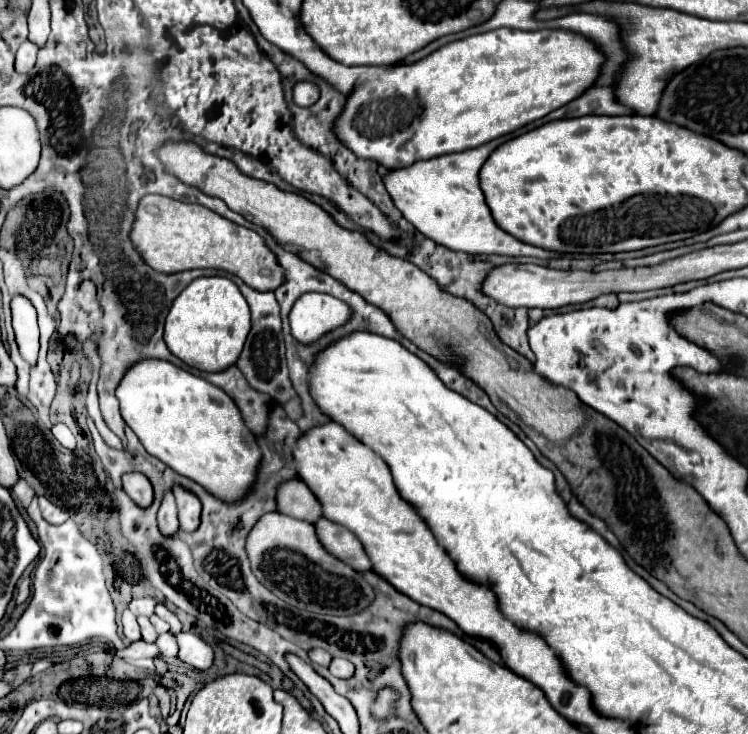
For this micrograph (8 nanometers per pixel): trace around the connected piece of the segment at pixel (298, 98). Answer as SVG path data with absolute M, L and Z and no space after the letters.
M297 83L297 85L295 85L295 89L293 89L293 101L295 101L297 105L309 107L309 105L313 105L317 99L319 99L319 89L315 89L313 83Z

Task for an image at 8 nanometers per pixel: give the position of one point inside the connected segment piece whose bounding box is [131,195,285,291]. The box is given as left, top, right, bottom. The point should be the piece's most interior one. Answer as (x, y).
(172, 236)

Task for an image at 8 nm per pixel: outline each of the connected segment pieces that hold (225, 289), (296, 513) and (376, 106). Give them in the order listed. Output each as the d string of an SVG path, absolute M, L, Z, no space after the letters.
M199 277L175 299L165 321L165 343L173 355L201 371L225 371L235 365L249 333L249 305L227 277Z
M293 479L291 483L283 483L283 487L279 487L277 505L283 515L289 515L293 519L317 523L323 517L319 499L299 479Z
M495 29L471 35L443 45L413 65L399 65L369 81L361 81L347 99L345 111L335 123L335 133L343 139L345 147L351 147L363 159L373 159L387 169L407 167L419 159L485 145L545 117L583 95L597 81L603 63L605 57L597 45L575 31Z

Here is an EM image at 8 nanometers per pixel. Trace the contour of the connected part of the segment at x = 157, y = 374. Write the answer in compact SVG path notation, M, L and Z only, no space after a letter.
M141 359L125 371L115 389L115 397L119 399L121 417L135 431L135 435L151 455L161 459L175 473L193 479L207 493L223 503L235 503L241 497L247 497L249 487L253 487L257 481L263 453L257 445L255 433L243 421L239 407L223 389L207 383L201 377L191 375L189 371L169 361Z

